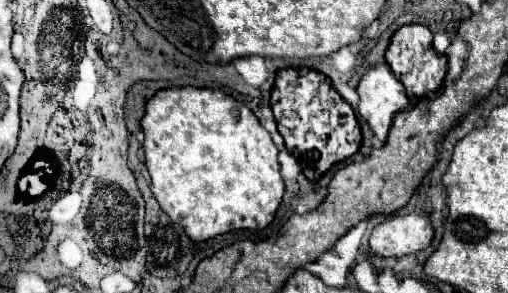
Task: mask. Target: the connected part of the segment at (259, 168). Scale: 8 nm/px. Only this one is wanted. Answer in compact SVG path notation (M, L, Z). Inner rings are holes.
M193 86L165 88L147 100L141 128L145 134L143 150L151 176L151 192L163 212L179 224L193 242L203 242L231 230L263 230L273 220L283 198L283 180L277 162L279 148L245 104L221 90Z

